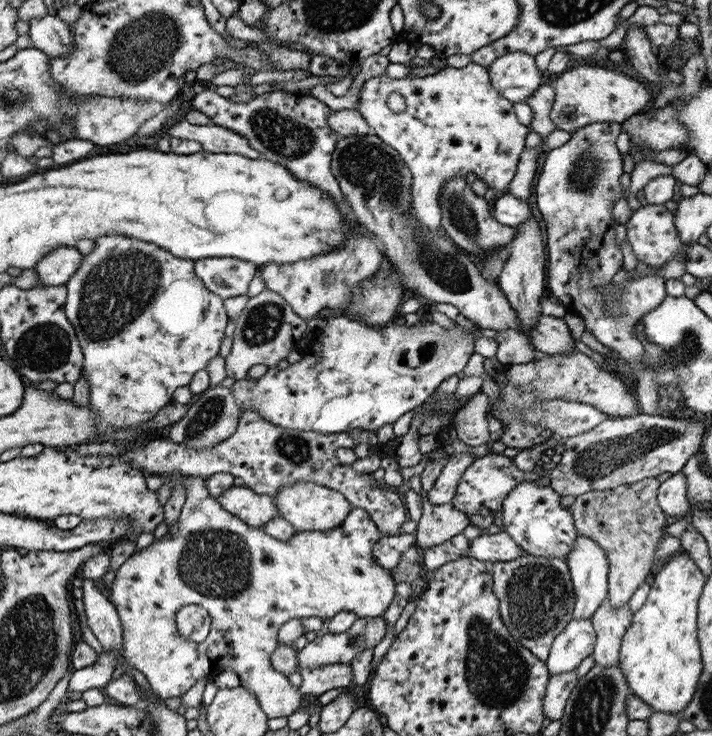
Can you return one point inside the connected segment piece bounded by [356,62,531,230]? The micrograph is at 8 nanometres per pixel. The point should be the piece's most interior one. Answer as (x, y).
(455, 122)

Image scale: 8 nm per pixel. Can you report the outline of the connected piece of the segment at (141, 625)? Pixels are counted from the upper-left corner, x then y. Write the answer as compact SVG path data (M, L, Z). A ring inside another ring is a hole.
M166 474L169 477L173 485L182 483L186 488L186 500L181 508L180 516L176 520L176 524L173 524L167 534L160 539L154 539L154 541L146 548L136 550L125 562L118 567L115 572L115 580L112 584L110 592L108 592L109 598L116 607L119 614L119 619L122 625L122 638L121 654L123 654L123 660L127 664L133 664L136 670L144 673L144 676L151 684L153 692L158 695L159 698L174 698L174 696L181 697L187 690L190 690L196 681L202 677L207 677L208 680L212 680L214 675L220 672L234 671L238 673L240 679L240 685L247 688L252 694L258 697L262 710L267 714L267 718L278 718L279 716L289 717L296 709L300 707L308 708L313 712L320 712L322 704L318 701L316 706L307 705L302 701L302 695L290 681L288 677L277 670L272 668L270 664L270 655L275 651L275 648L279 645L277 636L280 627L288 622L290 619L305 619L310 616L318 616L324 620L329 620L333 616L340 612L353 612L357 618L368 619L376 618L377 616L384 616L386 610L391 605L392 599L395 597L395 584L393 577L393 569L385 569L377 563L377 560L373 557L372 551L375 548L375 544L384 536L376 526L376 523L372 520L372 517L368 514L367 510L352 508L348 513L348 516L341 522L340 526L327 531L296 531L288 540L278 540L269 534L264 532L264 529L259 529L255 526L250 526L248 523L242 522L237 516L230 514L213 496L210 496L205 483L205 479L201 476L190 476L189 474ZM188 605L200 605L203 606L209 612L209 629L207 635L202 642L192 642L186 639L177 632L177 624L175 621L176 613L183 607Z

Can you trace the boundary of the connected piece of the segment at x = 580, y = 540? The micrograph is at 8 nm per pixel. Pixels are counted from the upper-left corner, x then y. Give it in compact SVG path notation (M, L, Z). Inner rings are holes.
M577 535L566 561L575 592L573 619L590 619L596 609L608 599L609 562L606 551L594 539Z

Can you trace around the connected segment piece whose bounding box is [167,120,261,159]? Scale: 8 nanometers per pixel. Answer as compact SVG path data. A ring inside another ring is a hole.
M179 121L168 131L169 138L185 138L199 142L202 151L212 154L241 154L252 159L260 159L260 152L254 150L249 142L237 132L216 125L194 125L188 121Z

